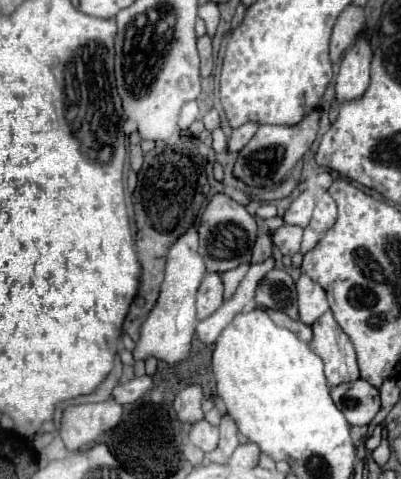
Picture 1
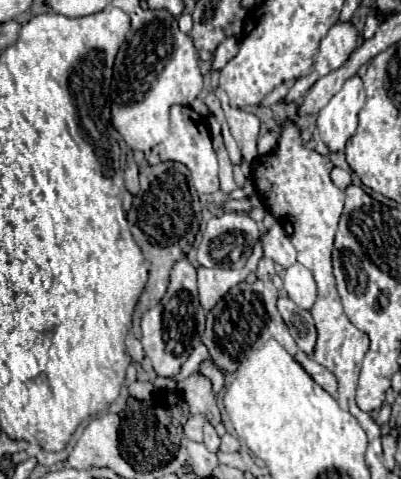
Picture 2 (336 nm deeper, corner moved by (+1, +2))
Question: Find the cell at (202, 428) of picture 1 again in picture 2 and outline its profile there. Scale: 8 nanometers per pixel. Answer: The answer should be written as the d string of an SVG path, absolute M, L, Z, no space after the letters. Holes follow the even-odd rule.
M205 423L205 427L203 427L203 431L205 431L205 447L209 449L209 451L217 451L219 449L219 435L215 433L215 429L213 429L213 425L211 423Z

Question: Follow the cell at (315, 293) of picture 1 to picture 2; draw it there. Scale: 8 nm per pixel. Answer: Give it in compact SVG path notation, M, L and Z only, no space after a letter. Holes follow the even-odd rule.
M301 263L291 265L285 271L283 277L283 285L287 295L301 307L301 309L311 309L317 297L317 287L315 287L315 279L311 275L311 271L307 267L303 267Z

